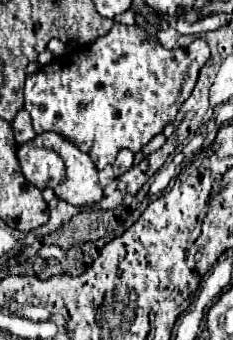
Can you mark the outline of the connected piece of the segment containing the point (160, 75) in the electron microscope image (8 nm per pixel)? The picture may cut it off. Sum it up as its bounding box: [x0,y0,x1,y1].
[25,24,209,170]

